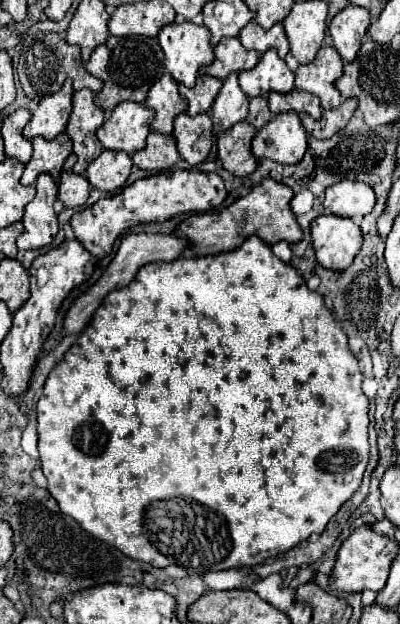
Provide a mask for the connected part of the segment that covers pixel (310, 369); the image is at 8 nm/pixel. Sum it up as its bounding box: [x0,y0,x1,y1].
[36,235,370,575]

